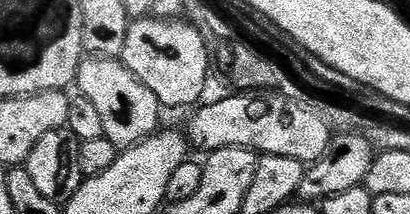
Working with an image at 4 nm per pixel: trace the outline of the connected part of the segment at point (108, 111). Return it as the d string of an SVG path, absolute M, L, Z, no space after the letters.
M87 57L79 65L77 76L77 91L97 109L101 116L103 138L113 141L113 145L126 149L148 139L160 130L159 111L161 105L137 77L119 59L104 59L102 57Z

